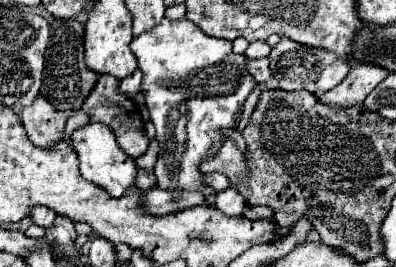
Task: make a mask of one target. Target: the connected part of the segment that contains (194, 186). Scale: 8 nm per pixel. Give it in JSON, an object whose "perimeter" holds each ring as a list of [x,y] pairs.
{"perimeter":[[[164,18],[158,28],[152,32],[142,32],[130,42],[130,50],[138,60],[138,68],[142,70],[142,94],[146,100],[146,108],[150,110],[150,122],[156,126],[158,136],[158,162],[154,174],[158,178],[158,186],[164,190],[202,190],[206,194],[206,204],[214,206],[216,192],[214,188],[202,184],[202,174],[198,164],[206,160],[206,154],[226,140],[220,128],[234,128],[244,100],[256,86],[252,76],[246,70],[246,56],[232,52],[232,42],[224,38],[206,36],[196,24],[190,20],[168,20]]]}

